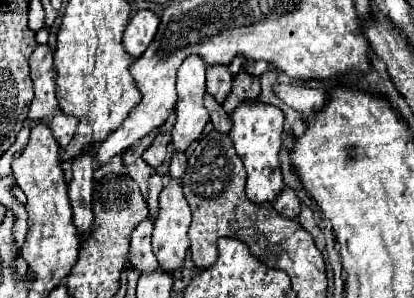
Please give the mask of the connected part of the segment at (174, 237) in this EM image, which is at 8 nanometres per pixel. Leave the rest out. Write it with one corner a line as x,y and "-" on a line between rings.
167,179
167,185
163,187
163,191
159,193
159,217
155,221
155,229
153,229
153,253
159,261
159,267
163,271
175,271
183,265
185,259
185,251
189,249
189,237
187,237
187,229
191,223
191,209
189,203
183,197
181,185
177,179

